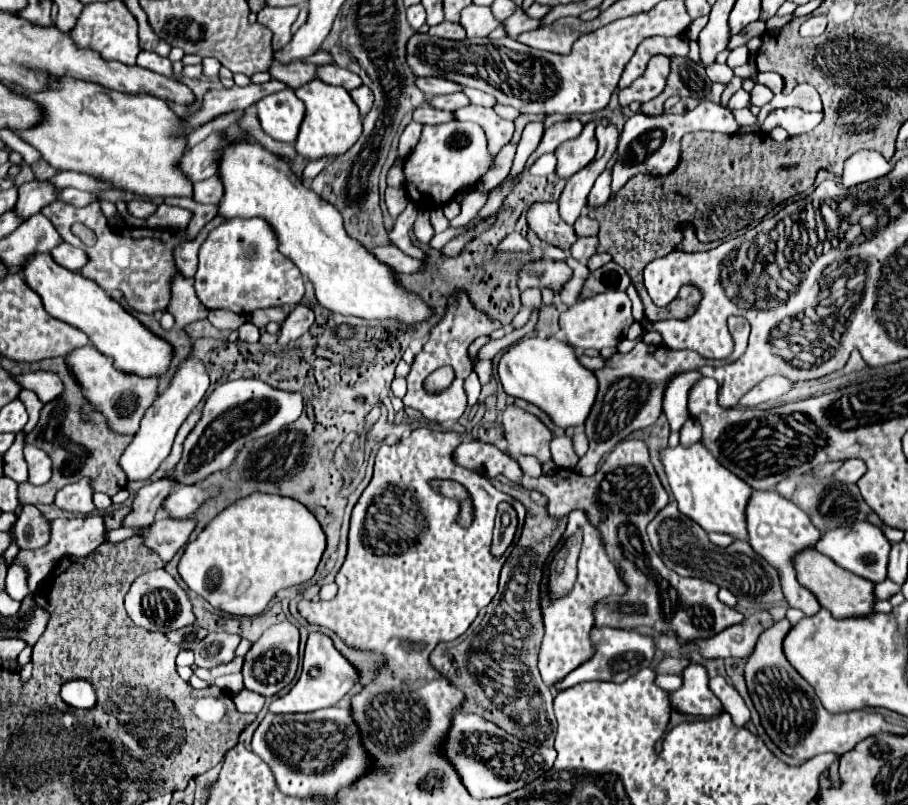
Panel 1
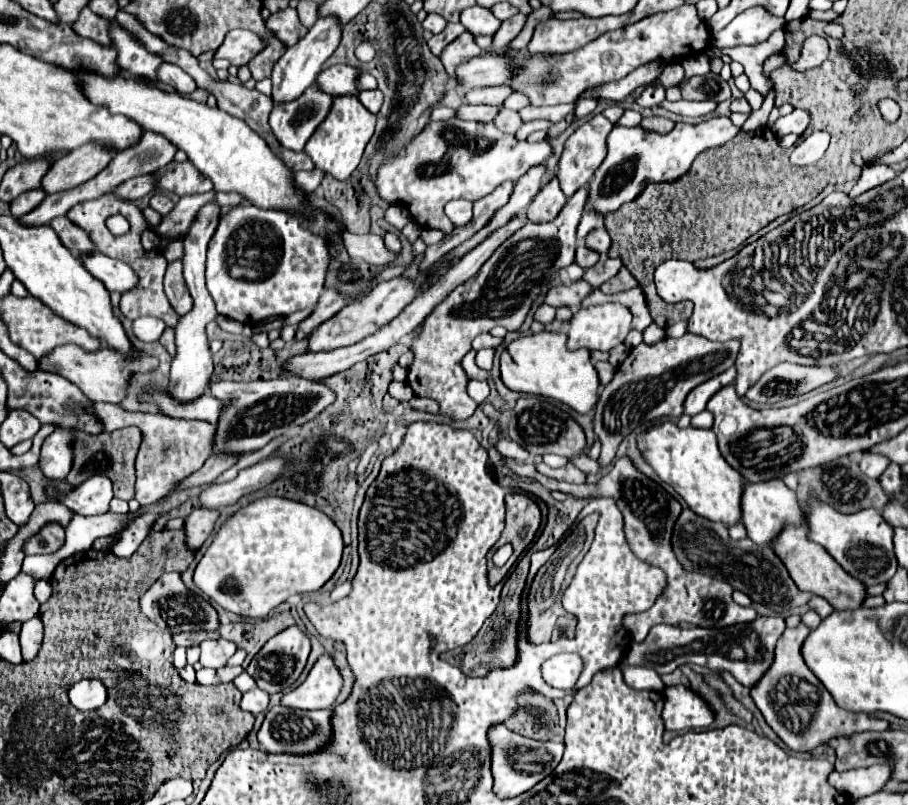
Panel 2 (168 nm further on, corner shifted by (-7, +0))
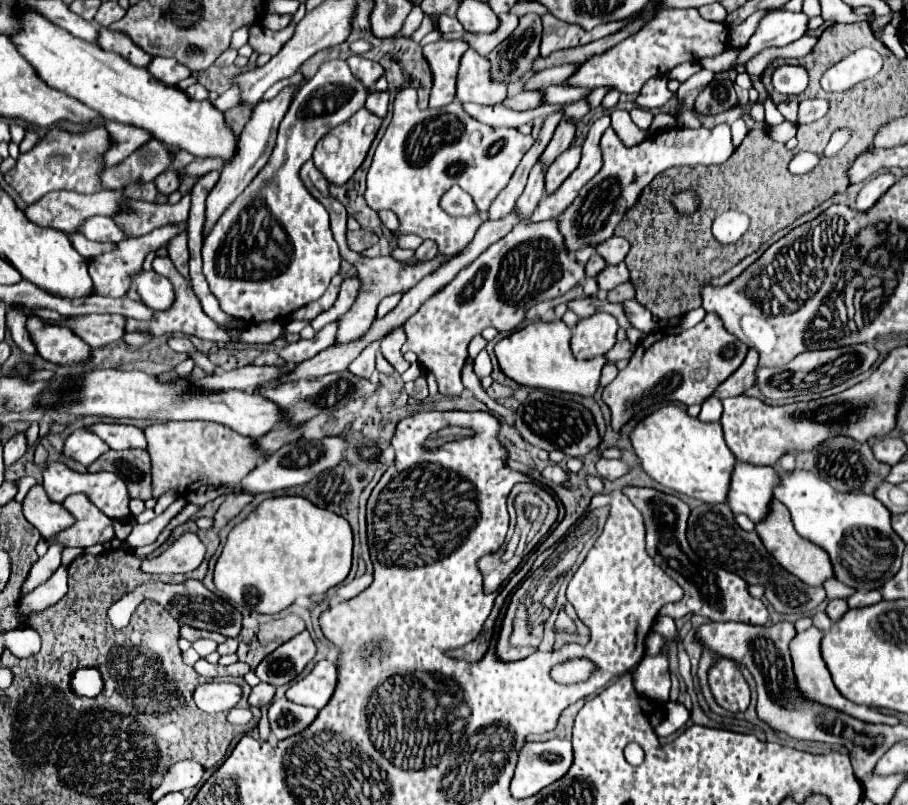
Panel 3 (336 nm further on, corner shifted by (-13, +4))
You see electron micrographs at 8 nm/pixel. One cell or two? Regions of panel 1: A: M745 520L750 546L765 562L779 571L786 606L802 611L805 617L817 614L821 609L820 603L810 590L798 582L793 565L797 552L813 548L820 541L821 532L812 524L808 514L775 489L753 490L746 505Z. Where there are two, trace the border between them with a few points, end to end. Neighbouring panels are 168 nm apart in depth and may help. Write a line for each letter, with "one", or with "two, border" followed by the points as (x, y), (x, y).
A: one

